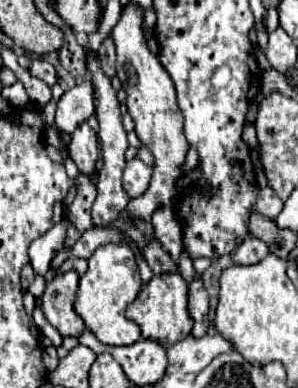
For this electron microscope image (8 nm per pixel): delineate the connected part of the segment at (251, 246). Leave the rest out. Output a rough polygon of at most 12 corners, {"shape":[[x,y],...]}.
{"shape":[[246,237],[232,253],[234,265],[254,265],[268,255],[268,245]]}

